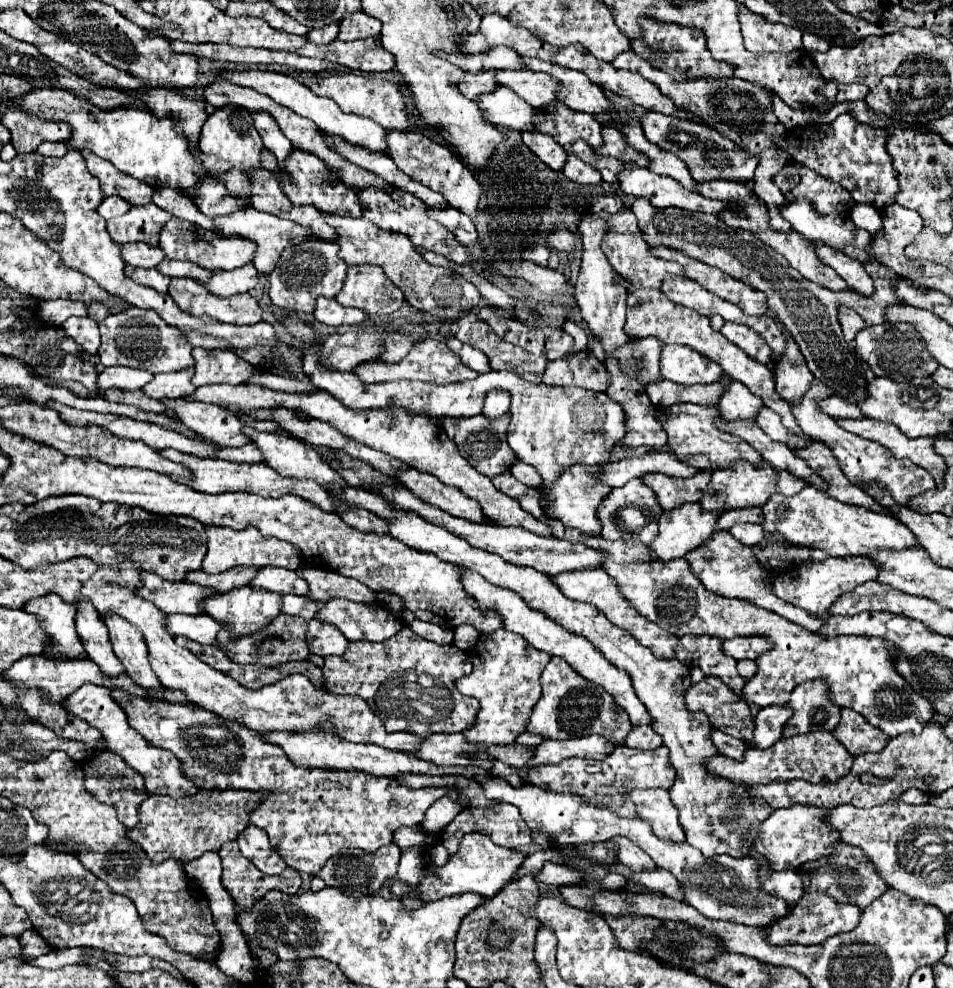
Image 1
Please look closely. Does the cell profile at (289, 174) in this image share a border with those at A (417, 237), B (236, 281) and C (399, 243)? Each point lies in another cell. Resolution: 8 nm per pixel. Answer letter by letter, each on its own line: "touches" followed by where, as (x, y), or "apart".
A: touches (359, 203)
B: apart
C: touches (343, 215)

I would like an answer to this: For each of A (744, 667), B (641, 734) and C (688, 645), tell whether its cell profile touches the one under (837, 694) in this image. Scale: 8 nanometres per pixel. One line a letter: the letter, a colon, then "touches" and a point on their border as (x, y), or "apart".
A: touches (756, 672)
B: apart
C: touches (702, 635)

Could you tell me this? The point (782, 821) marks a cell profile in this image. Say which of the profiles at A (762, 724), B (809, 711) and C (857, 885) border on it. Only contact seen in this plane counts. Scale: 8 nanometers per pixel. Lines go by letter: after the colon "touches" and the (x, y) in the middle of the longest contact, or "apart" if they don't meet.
A: apart
B: apart
C: touches (821, 857)

